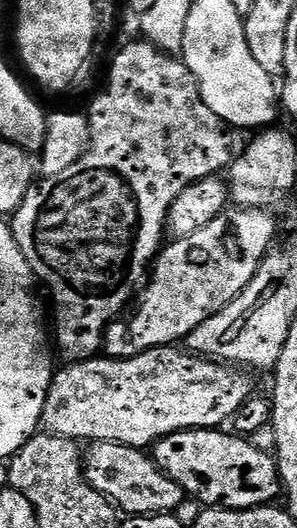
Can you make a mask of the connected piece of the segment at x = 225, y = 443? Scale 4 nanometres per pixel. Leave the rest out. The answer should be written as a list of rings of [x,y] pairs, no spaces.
[[[191,428],[187,432],[175,432],[157,440],[150,454],[170,456],[174,446],[184,446],[184,466],[192,470],[192,478],[198,478],[196,486],[190,486],[187,495],[201,505],[210,508],[263,508],[271,505],[276,495],[281,495],[280,466],[271,451],[252,444],[251,439],[228,430],[215,428]]]

